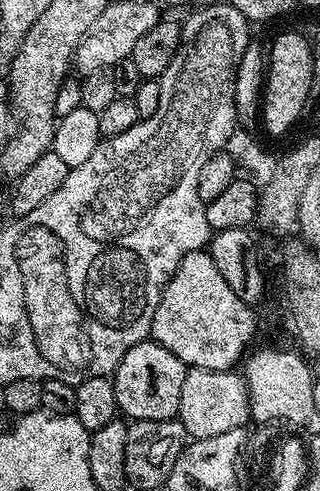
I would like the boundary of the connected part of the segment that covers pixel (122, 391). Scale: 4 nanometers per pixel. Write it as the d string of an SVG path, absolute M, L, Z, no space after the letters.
M146 340L134 344L133 348L125 352L113 373L120 411L136 422L174 419L179 413L181 388L185 385L188 369L181 360L177 360L177 356L173 356L173 352L169 352L169 348L161 348L157 341Z

